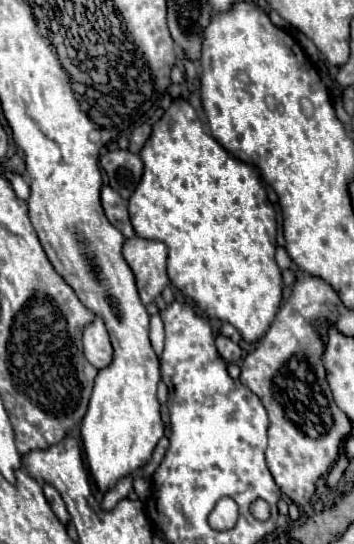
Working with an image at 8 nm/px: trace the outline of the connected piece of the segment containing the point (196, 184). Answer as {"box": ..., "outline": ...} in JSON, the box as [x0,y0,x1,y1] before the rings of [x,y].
{"box":[129,99,283,341],"outline":[[[173,99],[171,107],[165,111],[165,115],[153,125],[151,129],[151,137],[147,139],[147,143],[141,149],[141,159],[145,163],[145,171],[143,177],[137,185],[137,189],[133,191],[133,195],[129,197],[129,217],[133,223],[133,229],[139,237],[145,239],[155,239],[155,241],[163,241],[169,249],[167,255],[167,273],[171,283],[187,297],[191,297],[203,311],[207,311],[211,317],[217,317],[219,321],[227,321],[231,325],[235,325],[245,341],[257,341],[259,337],[263,337],[265,329],[269,327],[269,323],[275,317],[275,311],[281,303],[281,295],[283,295],[283,281],[281,281],[281,269],[275,263],[275,233],[277,233],[277,223],[275,223],[275,211],[267,199],[265,187],[261,183],[261,175],[259,169],[251,163],[245,163],[237,157],[233,157],[227,149],[223,149],[211,133],[205,131],[203,123],[199,121],[195,109],[189,105],[189,101],[185,99]]]}

